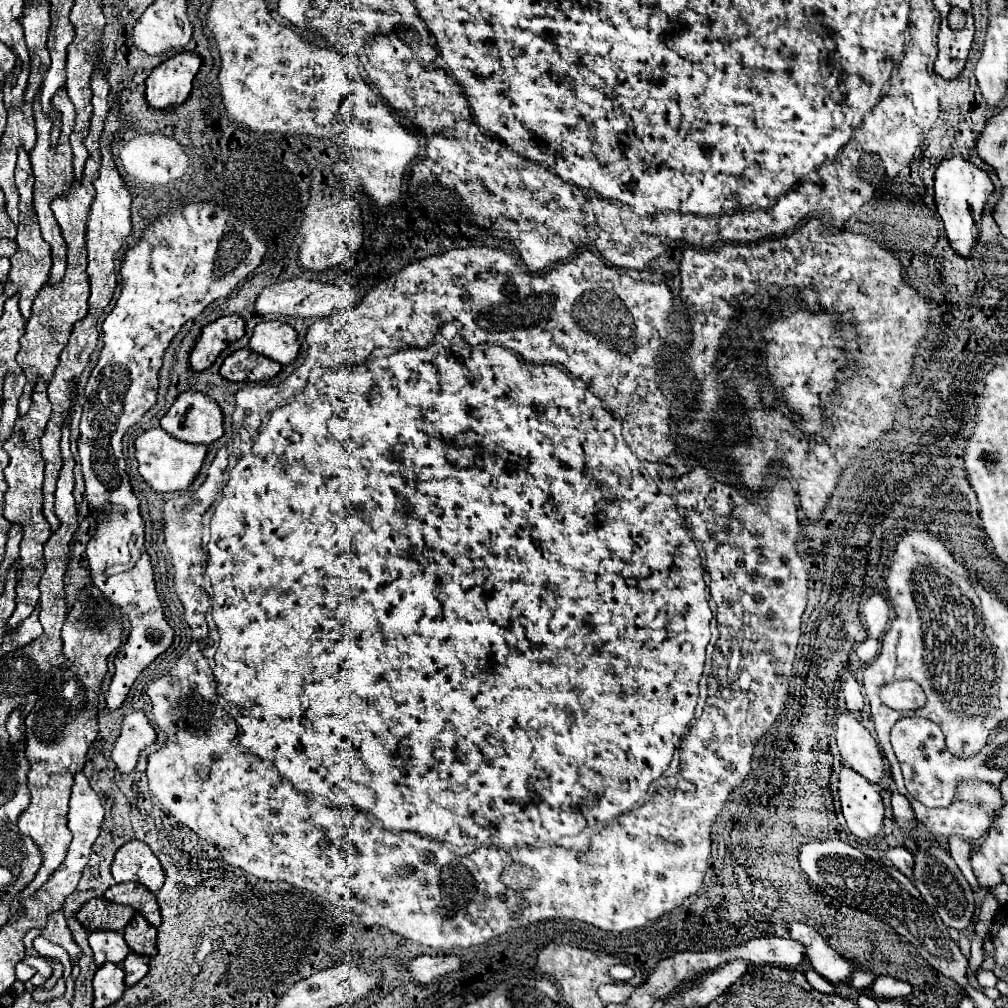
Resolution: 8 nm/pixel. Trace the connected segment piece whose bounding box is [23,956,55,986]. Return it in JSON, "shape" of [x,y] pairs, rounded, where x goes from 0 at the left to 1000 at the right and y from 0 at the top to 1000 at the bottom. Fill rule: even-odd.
{"shape":[[[26,948],[23,953],[28,956],[28,958],[36,960],[36,966],[34,966],[32,972],[30,972],[34,978],[40,978],[46,970],[52,968],[52,954],[55,953],[54,951],[47,952],[42,949]]]}

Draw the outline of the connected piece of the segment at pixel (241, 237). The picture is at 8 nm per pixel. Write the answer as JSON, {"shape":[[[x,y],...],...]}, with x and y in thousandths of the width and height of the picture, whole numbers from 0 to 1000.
{"shape":[[[200,198],[177,202],[167,212],[151,218],[119,260],[121,292],[103,317],[103,345],[85,381],[77,450],[87,498],[101,496],[99,484],[108,486],[105,502],[109,510],[87,538],[87,556],[91,577],[103,591],[113,591],[131,619],[131,629],[123,641],[123,647],[133,655],[131,679],[155,651],[167,645],[173,627],[163,615],[153,583],[151,560],[143,544],[139,498],[125,472],[121,433],[155,401],[161,353],[181,321],[194,315],[208,300],[220,296],[214,290],[224,288],[226,294],[238,278],[260,262],[264,248],[264,240],[256,236],[250,224],[228,208]]]}

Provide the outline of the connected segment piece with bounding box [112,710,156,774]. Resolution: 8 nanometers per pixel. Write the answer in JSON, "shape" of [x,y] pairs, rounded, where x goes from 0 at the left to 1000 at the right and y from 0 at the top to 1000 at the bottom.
{"shape":[[[141,704],[127,708],[121,714],[119,730],[111,742],[111,754],[119,762],[119,766],[129,768],[127,764],[135,762],[139,746],[155,734],[155,726],[149,720],[145,708]]]}

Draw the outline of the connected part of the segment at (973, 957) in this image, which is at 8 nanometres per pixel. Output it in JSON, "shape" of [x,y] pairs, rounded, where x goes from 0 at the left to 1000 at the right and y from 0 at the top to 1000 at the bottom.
{"shape":[[[968,929],[964,931],[964,946],[962,946],[962,962],[970,962],[974,956],[974,944],[972,944],[972,933],[968,933]]]}

